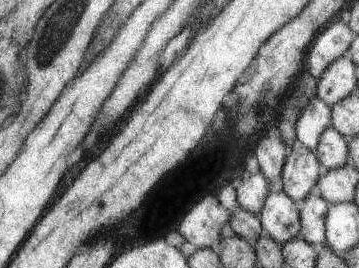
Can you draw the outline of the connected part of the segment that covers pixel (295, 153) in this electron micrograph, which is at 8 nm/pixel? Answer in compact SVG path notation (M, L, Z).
M295 140L284 161L282 171L284 192L299 208L324 172L318 155L307 149L299 140Z

